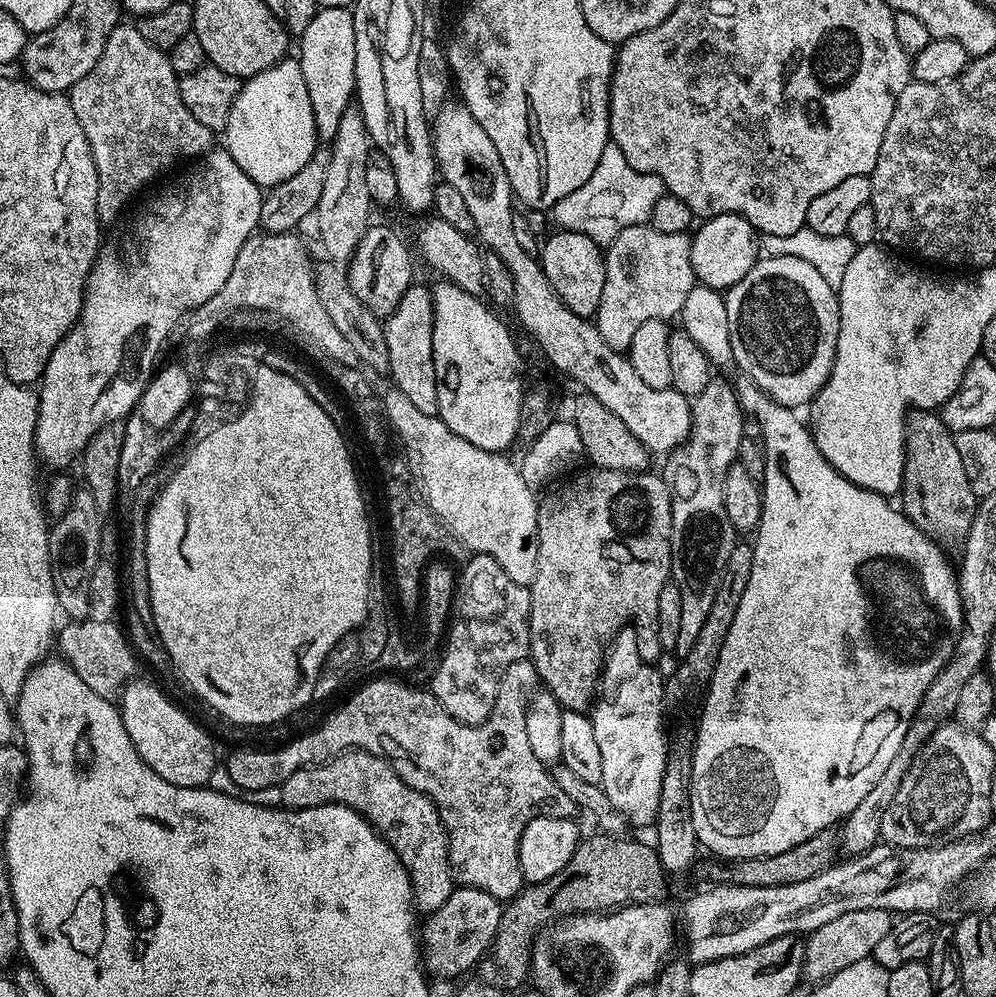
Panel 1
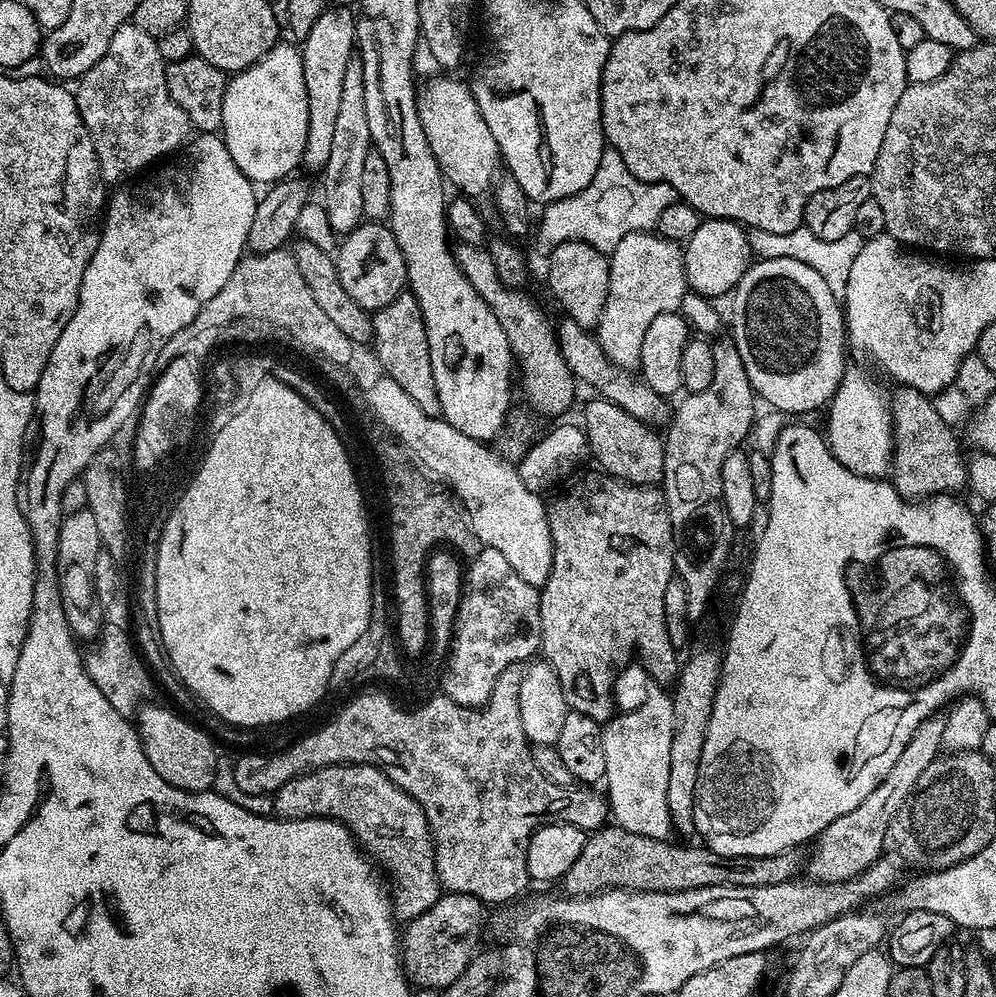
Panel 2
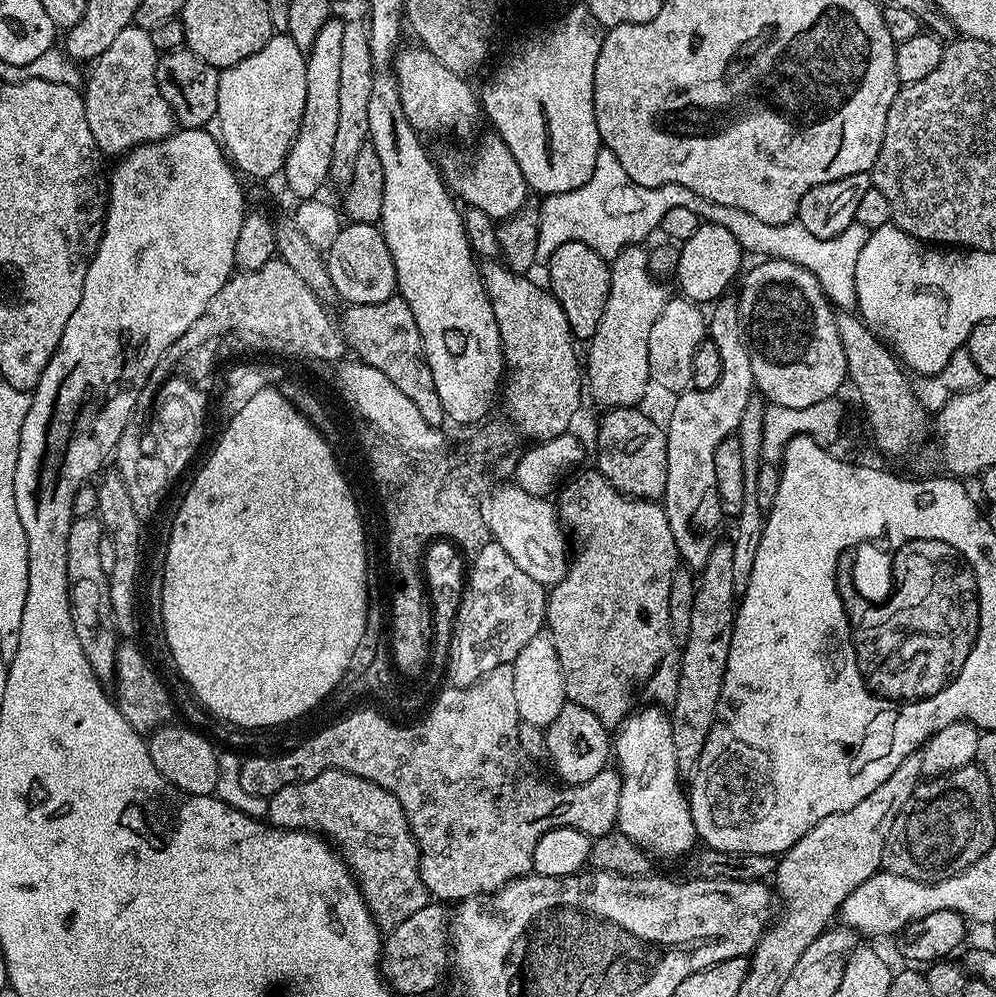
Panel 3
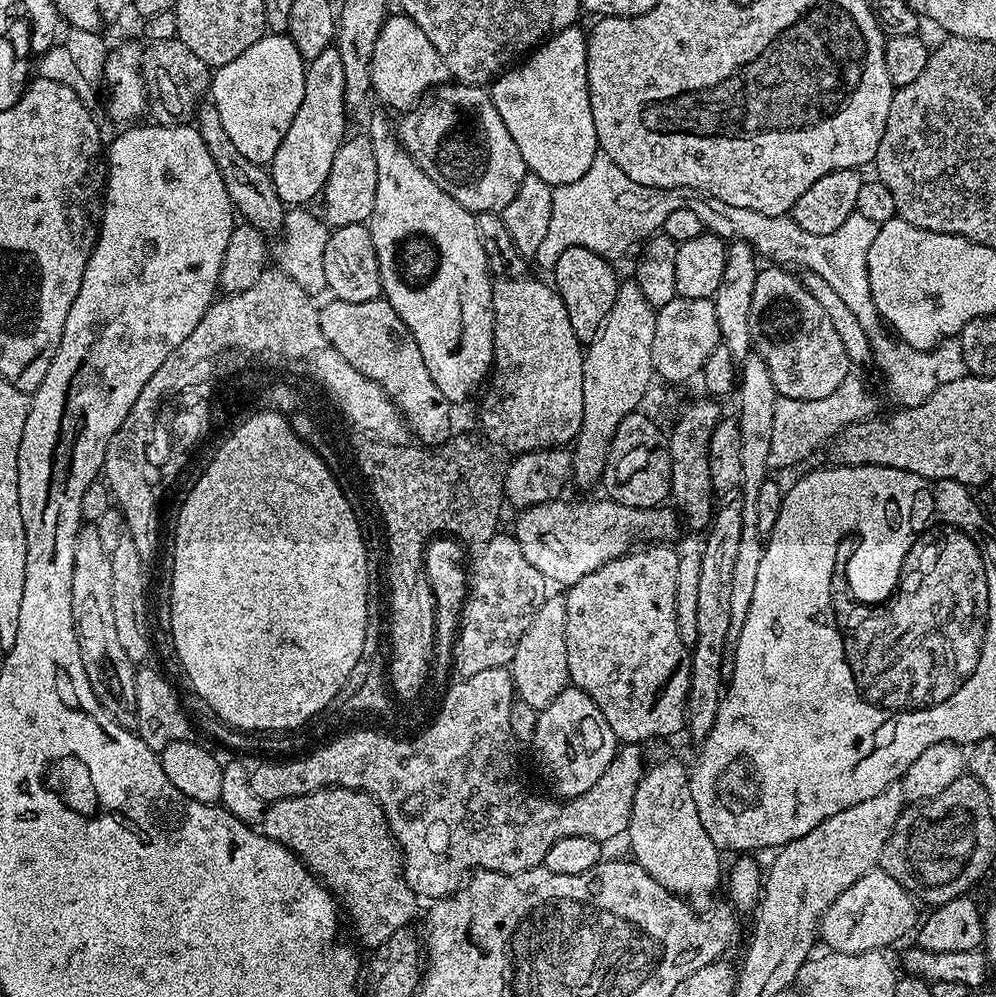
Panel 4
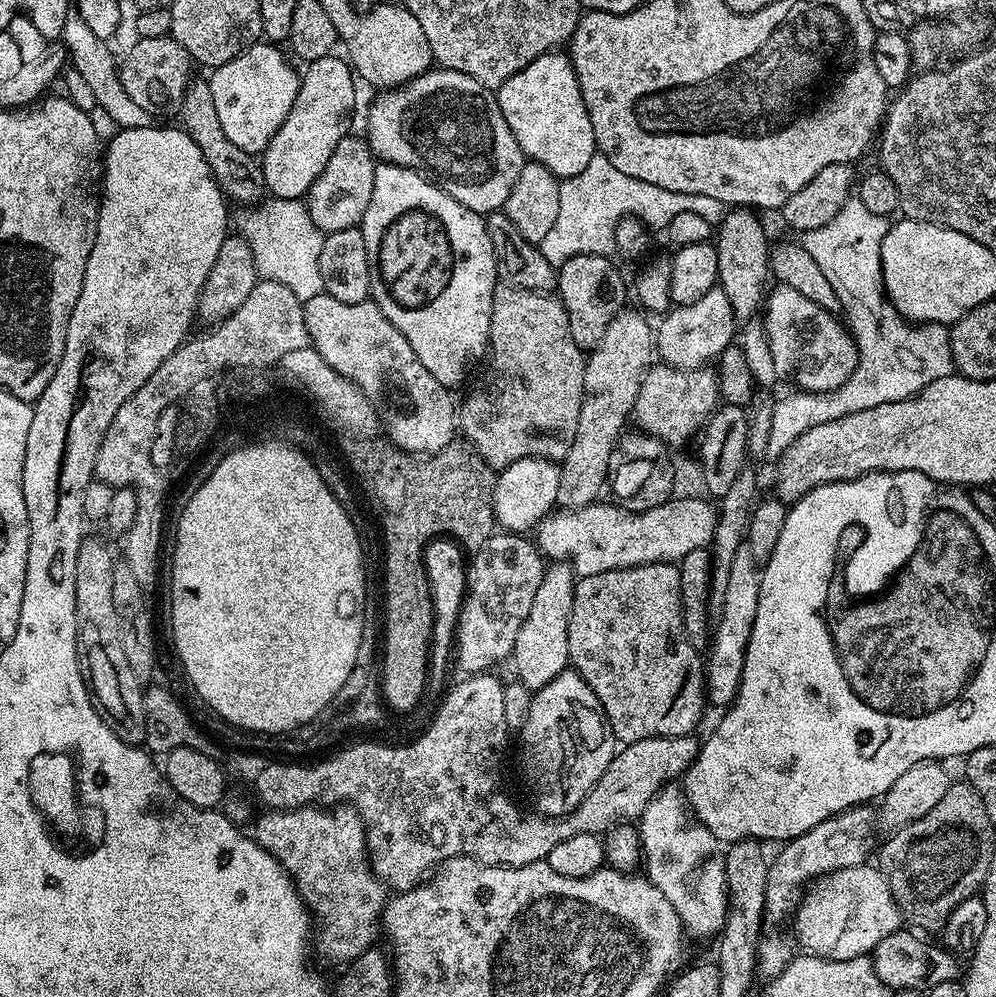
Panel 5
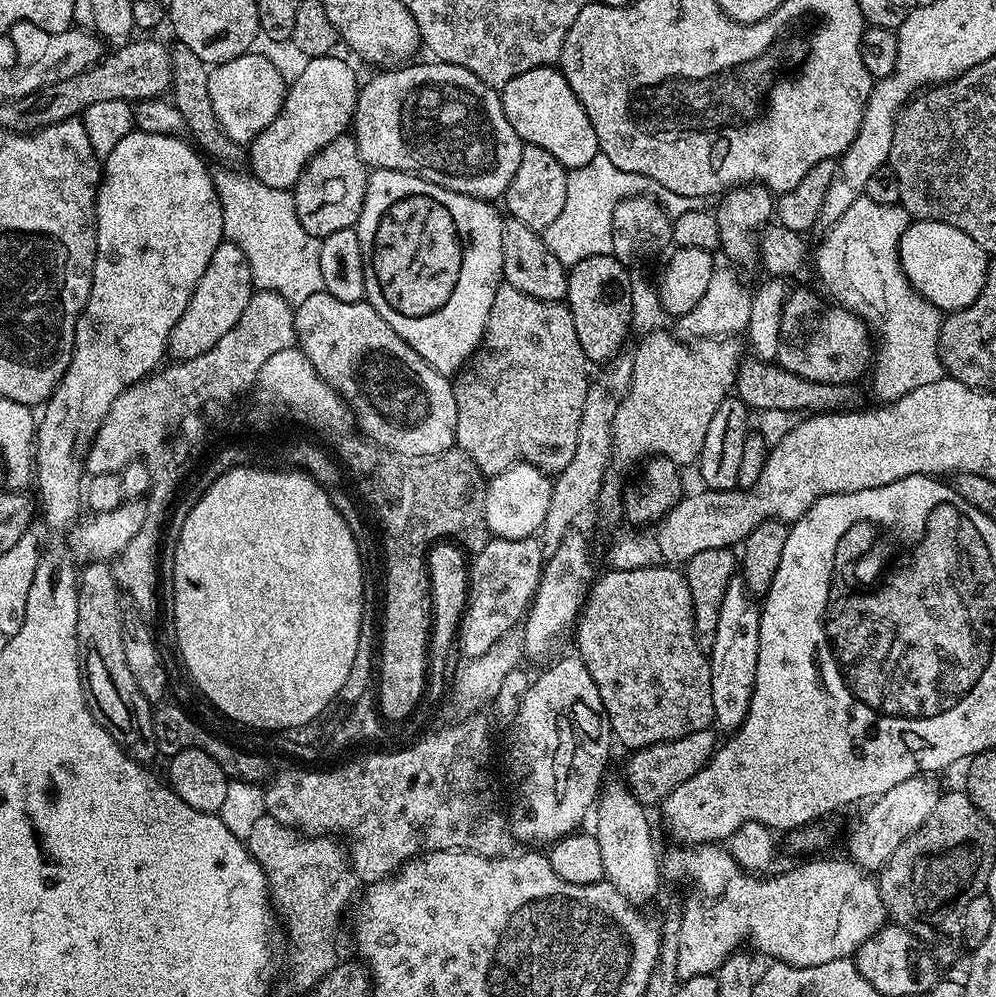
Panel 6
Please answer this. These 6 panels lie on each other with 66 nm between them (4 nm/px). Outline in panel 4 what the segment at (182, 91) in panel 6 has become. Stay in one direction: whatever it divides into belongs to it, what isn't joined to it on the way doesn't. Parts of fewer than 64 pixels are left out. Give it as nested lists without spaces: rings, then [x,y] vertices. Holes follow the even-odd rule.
[[[210,102],[202,104],[197,109],[196,127],[202,134],[202,140],[206,143],[206,148],[210,151],[210,156],[218,167],[222,180],[226,183],[226,192],[230,195],[235,211],[247,223],[264,233],[265,237],[279,237],[284,230],[286,206],[278,198],[271,173],[263,165],[251,162],[250,158],[239,153],[238,146],[231,142],[226,128],[221,123],[217,108]]]

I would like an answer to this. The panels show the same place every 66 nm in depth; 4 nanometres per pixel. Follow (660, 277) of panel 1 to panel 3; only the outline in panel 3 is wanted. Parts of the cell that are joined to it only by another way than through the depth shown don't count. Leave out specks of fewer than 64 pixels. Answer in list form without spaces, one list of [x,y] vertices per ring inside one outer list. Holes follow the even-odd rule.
[[[643,247],[624,248],[618,253],[610,267],[610,294],[606,298],[606,310],[602,314],[602,322],[598,322],[598,330],[592,335],[586,356],[586,388],[601,404],[601,409],[631,408],[639,405],[640,399],[650,389],[650,329],[658,319],[658,314],[668,305],[670,293],[652,277],[648,269],[648,256]]]

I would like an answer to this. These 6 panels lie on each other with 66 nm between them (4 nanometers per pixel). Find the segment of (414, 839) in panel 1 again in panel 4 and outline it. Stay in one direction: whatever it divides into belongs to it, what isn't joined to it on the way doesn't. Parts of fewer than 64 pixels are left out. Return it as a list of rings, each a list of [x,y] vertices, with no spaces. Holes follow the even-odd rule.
[[[319,788],[301,796],[283,796],[265,807],[258,828],[291,850],[332,893],[343,915],[352,919],[361,949],[382,946],[398,930],[413,923],[418,897],[404,877],[402,853],[388,829],[384,811],[367,792]]]

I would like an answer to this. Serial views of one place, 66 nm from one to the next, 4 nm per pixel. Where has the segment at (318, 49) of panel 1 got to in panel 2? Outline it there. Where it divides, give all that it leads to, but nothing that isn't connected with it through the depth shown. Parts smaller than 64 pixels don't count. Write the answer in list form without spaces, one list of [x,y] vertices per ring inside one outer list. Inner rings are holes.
[[[326,10],[314,22],[310,34],[302,42],[302,70],[306,78],[306,98],[308,99],[308,133],[306,134],[306,150],[303,167],[323,170],[330,158],[336,115],[339,109],[339,96],[342,94],[342,82],[346,75],[346,62],[354,59],[356,42],[357,17],[348,12],[332,12]]]

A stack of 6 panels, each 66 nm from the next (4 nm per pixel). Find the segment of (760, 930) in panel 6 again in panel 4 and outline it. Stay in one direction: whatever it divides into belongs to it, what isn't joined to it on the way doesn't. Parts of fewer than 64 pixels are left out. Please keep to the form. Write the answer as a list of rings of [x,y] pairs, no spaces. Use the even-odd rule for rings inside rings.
[[[660,760],[656,765],[649,767],[640,780],[638,790],[634,794],[632,813],[628,819],[626,841],[632,847],[631,859],[646,870],[666,890],[675,896],[682,896],[693,905],[700,903],[722,884],[722,868],[720,872],[721,849],[706,834],[706,826],[702,826],[702,818],[698,818],[698,806],[694,806],[694,794],[690,790],[690,772],[680,760]],[[873,870],[862,874],[858,882],[834,898],[820,919],[818,936],[822,944],[824,940],[825,949],[842,954],[856,955],[859,952],[884,950],[887,944],[902,939],[908,931],[911,933],[917,927],[916,908],[917,901],[897,880],[890,878],[890,874]]]

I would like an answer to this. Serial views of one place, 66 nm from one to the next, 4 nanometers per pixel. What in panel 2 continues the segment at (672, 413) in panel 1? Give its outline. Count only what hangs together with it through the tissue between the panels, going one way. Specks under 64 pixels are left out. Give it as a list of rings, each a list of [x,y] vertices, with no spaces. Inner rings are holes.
[[[432,78],[419,89],[416,98],[416,109],[422,122],[422,131],[426,134],[426,142],[430,142],[430,150],[438,162],[440,171],[447,183],[457,188],[457,193],[468,198],[477,198],[493,191],[497,183],[496,171],[501,171],[502,161],[498,142],[494,142],[494,134],[490,134],[490,126],[486,126],[486,118],[478,110],[478,102],[474,98],[471,87],[460,80],[442,80],[443,78]],[[567,318],[561,321],[560,328],[558,324],[555,329],[556,341],[560,343],[560,353],[562,358],[566,358],[566,366],[570,366],[577,381],[584,383],[585,380],[596,391],[593,393],[614,402],[614,406],[622,406],[626,414],[634,414],[634,418],[638,418],[646,425],[664,426],[669,423],[670,404],[665,397],[654,394],[654,390],[650,390],[650,386],[646,386],[643,379],[637,378],[629,369],[619,368],[614,362],[610,362],[610,358],[606,358],[602,346],[589,329],[578,326]]]

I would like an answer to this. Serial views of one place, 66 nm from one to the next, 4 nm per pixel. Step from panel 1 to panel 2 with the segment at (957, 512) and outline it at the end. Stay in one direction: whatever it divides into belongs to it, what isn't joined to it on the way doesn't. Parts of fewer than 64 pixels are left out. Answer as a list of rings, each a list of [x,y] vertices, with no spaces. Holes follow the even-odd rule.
[[[903,386],[895,389],[897,392],[890,396],[890,411],[892,414],[892,462],[890,465],[890,482],[896,487],[896,492],[902,499],[909,502],[923,502],[928,499],[929,496],[943,496],[945,494],[959,493],[959,488],[962,489],[968,482],[968,466],[966,463],[966,456],[960,453],[960,440],[955,436],[953,425],[947,424],[942,418],[942,414],[938,414],[935,403],[925,393],[914,390],[913,388],[905,388]]]

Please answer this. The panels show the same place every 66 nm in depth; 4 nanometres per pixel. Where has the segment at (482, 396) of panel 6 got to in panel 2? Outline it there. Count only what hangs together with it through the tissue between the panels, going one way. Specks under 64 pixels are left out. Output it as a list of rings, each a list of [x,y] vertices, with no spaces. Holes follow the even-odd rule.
[[[457,243],[454,248],[456,265],[462,270],[464,277],[478,290],[482,302],[494,310],[494,318],[502,322],[502,330],[506,330],[506,338],[512,347],[512,355],[518,361],[518,376],[524,379],[524,396],[533,412],[544,416],[560,416],[572,404],[572,399],[576,396],[576,387],[578,381],[572,375],[570,366],[566,366],[566,358],[562,358],[560,353],[560,343],[556,341],[556,333],[553,325],[548,325],[548,320],[542,313],[536,309],[536,304],[520,288],[507,288],[498,278],[498,270],[494,270],[492,256],[488,253],[487,247],[478,244],[461,244]]]

